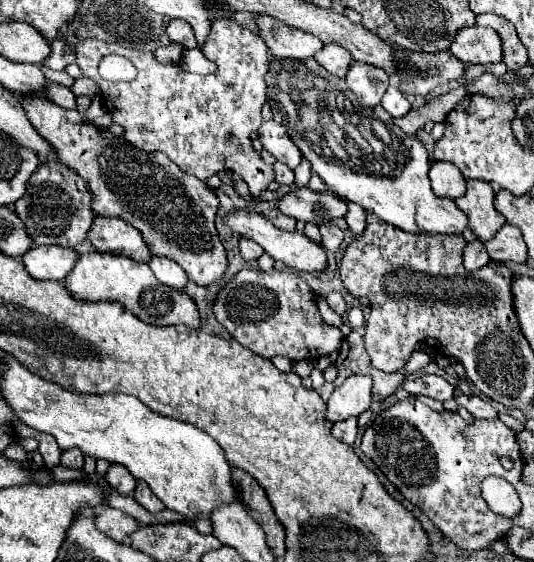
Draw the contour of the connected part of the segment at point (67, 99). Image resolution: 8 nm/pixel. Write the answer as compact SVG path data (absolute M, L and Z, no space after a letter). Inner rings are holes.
M50 84L46 88L46 96L48 100L52 100L54 104L62 106L62 108L68 108L68 110L76 110L78 104L76 104L76 96L70 88L64 88L64 86L58 86L58 84Z

